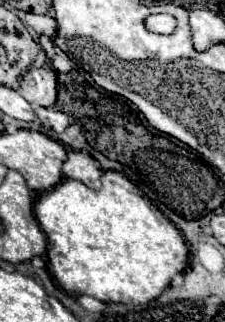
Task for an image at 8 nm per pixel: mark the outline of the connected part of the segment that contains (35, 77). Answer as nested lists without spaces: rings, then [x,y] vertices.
[[[43,35],[43,37],[39,37],[39,45],[47,55],[47,63],[39,69],[29,69],[23,75],[17,93],[33,105],[51,107],[57,99],[57,71],[53,69],[53,59],[55,59],[53,47],[55,47],[55,43],[51,41],[51,37]]]

